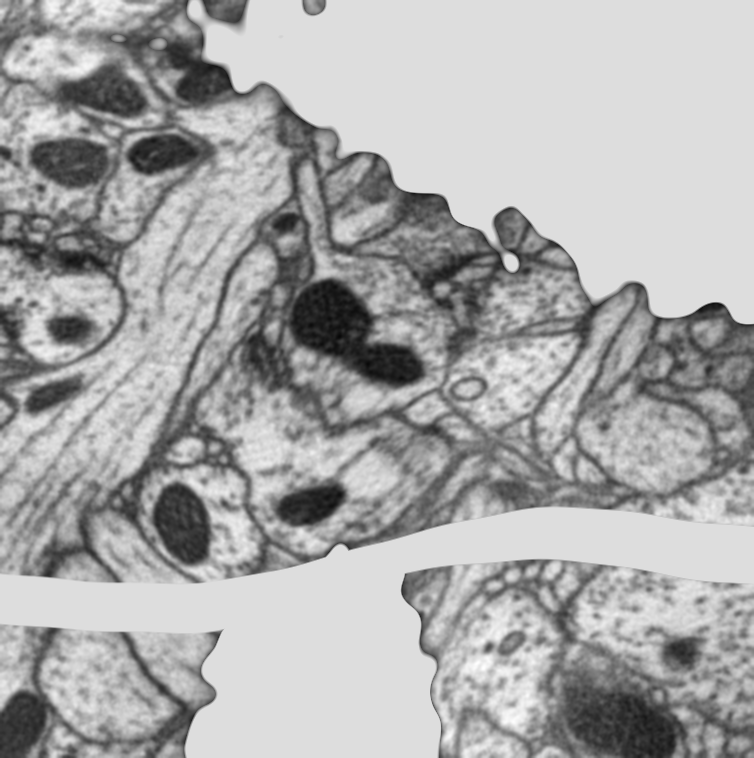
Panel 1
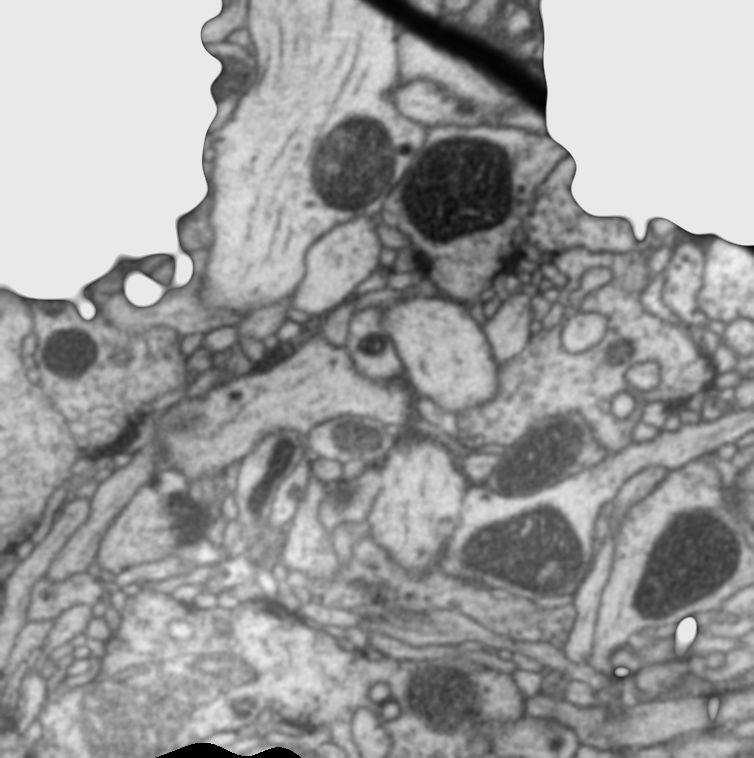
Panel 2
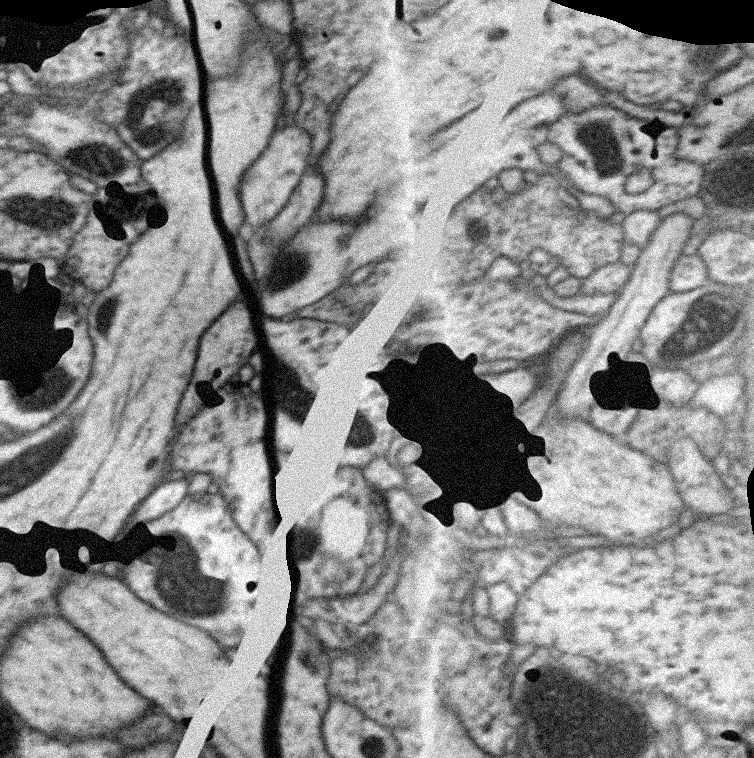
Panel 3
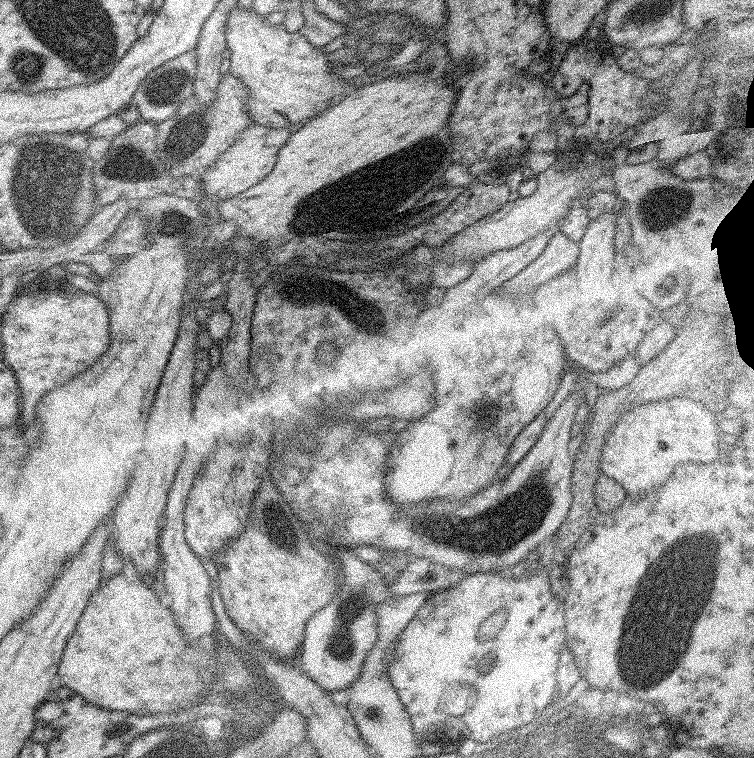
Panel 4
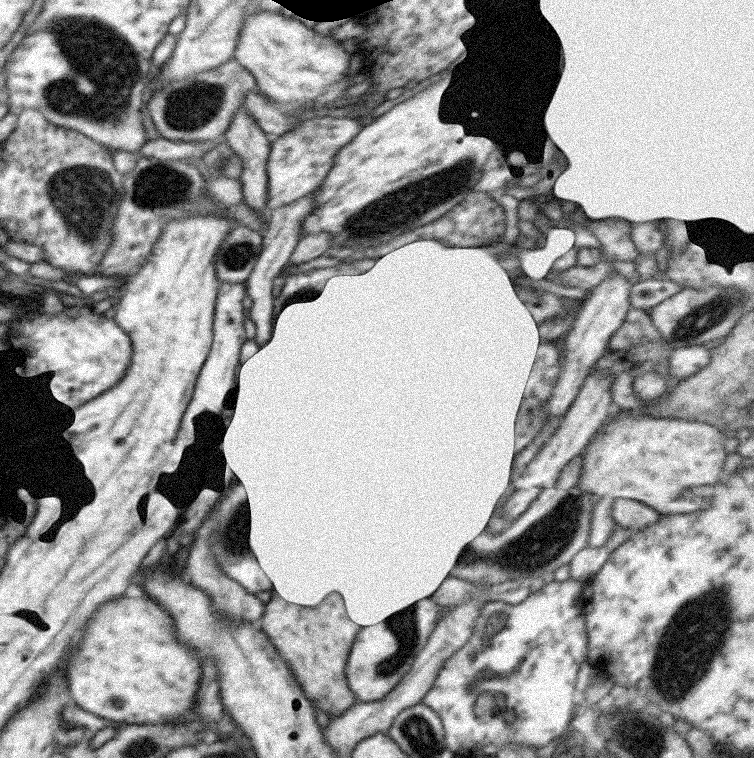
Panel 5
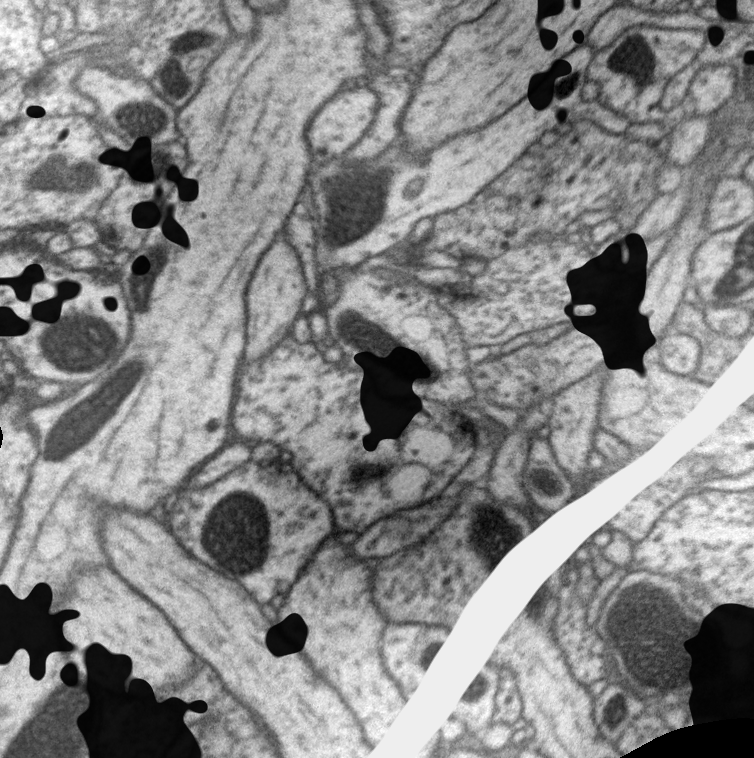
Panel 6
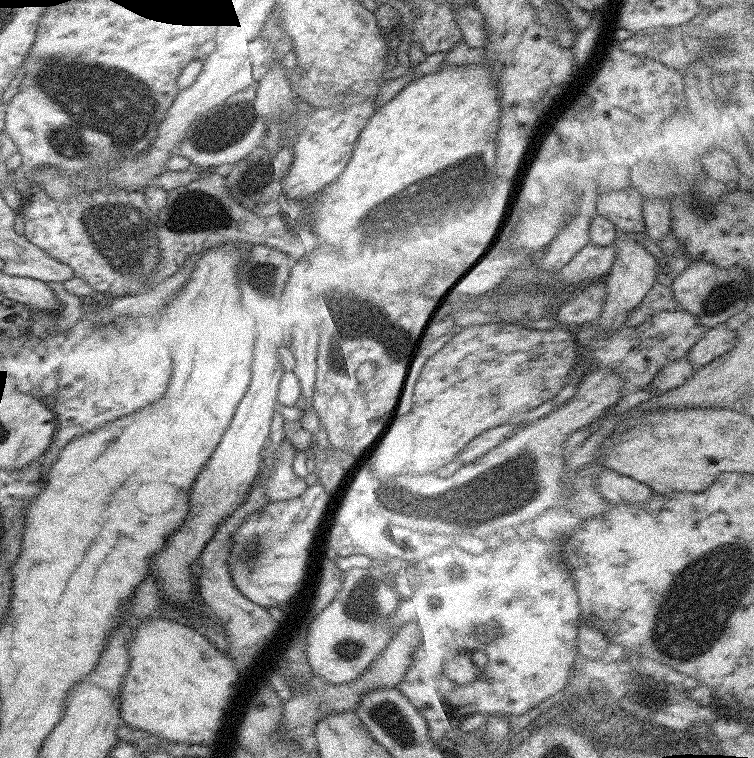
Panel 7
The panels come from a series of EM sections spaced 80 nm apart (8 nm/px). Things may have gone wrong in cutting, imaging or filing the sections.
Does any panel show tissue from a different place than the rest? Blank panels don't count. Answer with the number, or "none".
2

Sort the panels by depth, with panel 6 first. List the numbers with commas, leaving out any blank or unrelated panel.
6, 3, 1, 5, 7, 4

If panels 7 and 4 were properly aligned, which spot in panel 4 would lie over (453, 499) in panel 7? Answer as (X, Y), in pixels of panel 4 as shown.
(489, 519)

